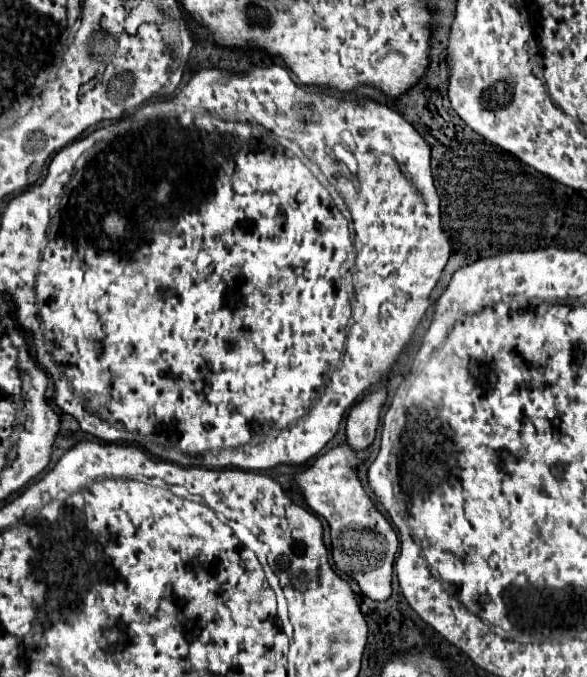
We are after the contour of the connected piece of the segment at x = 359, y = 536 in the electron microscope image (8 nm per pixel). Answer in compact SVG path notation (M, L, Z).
M347 444L333 448L317 457L305 472L297 476L297 486L309 508L323 516L331 526L333 562L337 572L353 578L365 596L373 600L387 600L391 596L393 562L399 550L399 538L387 518L373 506L355 474L355 466L367 456L367 450L353 454Z

